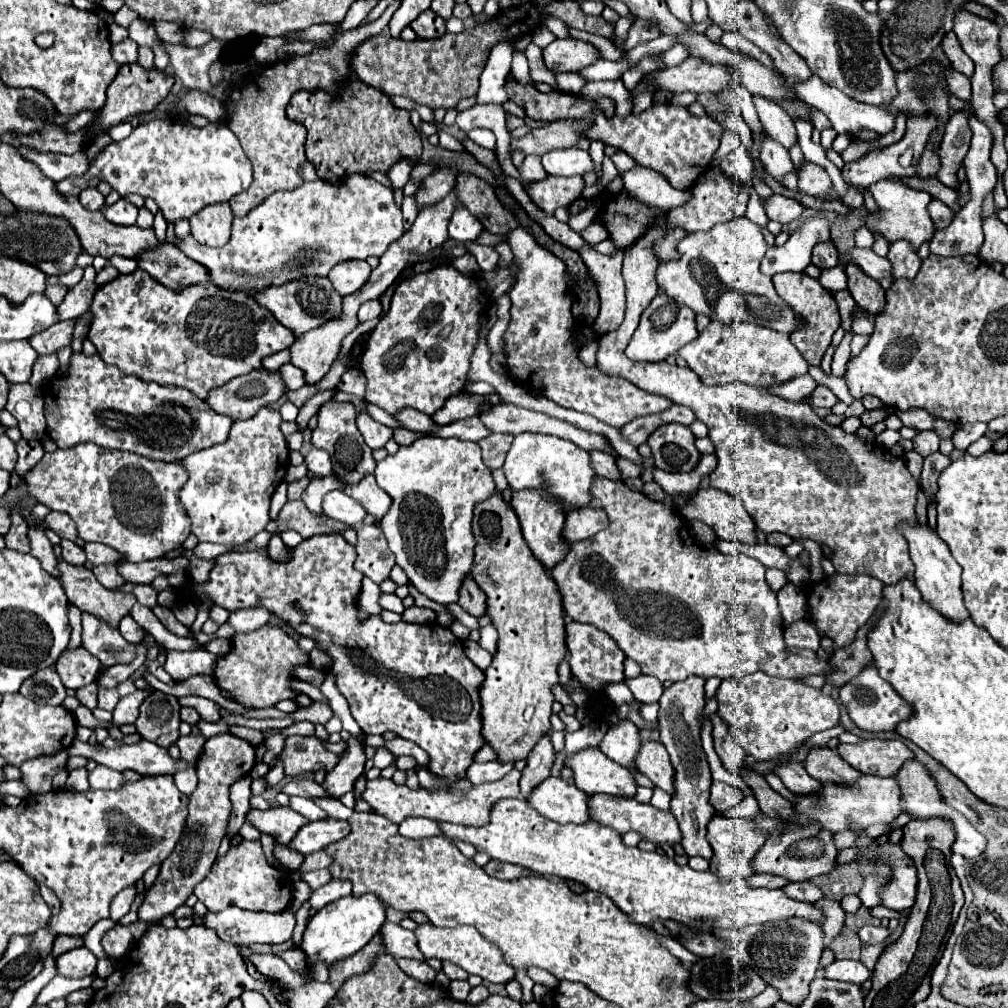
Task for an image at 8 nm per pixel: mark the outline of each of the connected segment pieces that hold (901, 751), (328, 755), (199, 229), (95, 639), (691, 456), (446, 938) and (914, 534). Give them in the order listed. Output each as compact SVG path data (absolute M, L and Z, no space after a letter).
M870 739L856 745L838 745L838 755L864 775L894 777L912 759L912 751L902 741Z
M288 737L286 747L280 755L284 763L284 773L288 777L298 777L302 773L316 773L320 769L330 771L338 755L328 751L316 737Z
M228 203L208 205L200 209L190 221L190 235L208 247L222 247L230 241L232 211Z
M82 613L82 647L100 659L104 667L130 663L136 657L136 647L124 641L118 629L108 627L90 613Z
M670 423L658 427L648 443L652 447L654 465L670 473L690 473L698 467L700 453L694 445L696 437L686 425Z
M420 925L416 931L416 939L418 939L418 947L424 953L426 959L436 957L440 961L448 959L454 965L462 967L464 971L468 971L470 975L480 975L484 981L490 983L508 983L516 977L516 971L512 969L512 965L508 965L504 961L504 955L500 953L500 949L496 949L496 945L490 945L490 941L474 927L436 927L436 925Z
M900 523L900 531L904 533L904 537L908 539L910 545L910 557L916 565L916 587L922 593L922 599L926 603L932 603L932 607L936 611L940 611L942 617L946 617L952 623L958 621L966 621L970 617L968 609L964 607L962 601L962 591L960 591L960 565L954 561L948 545L930 529L930 527L920 527L918 523L914 527L910 525L902 525Z

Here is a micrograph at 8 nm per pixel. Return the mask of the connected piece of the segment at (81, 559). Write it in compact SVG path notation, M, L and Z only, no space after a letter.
M62 541L62 557L70 563L70 565L84 565L86 563L86 553L84 549L80 549L76 543L72 541Z

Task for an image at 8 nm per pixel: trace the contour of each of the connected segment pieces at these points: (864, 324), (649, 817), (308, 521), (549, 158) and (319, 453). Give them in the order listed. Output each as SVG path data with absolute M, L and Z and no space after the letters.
M852 311L852 333L854 335L872 335L872 319L862 315L860 311Z
M596 795L596 797L590 797L590 819L602 823L602 825L608 825L612 829L616 829L620 835L628 833L628 831L640 831L644 835L646 841L652 841L652 843L680 843L680 829L676 825L676 819L674 815L668 811L660 811L656 807L652 807L650 803L642 805L638 803L636 799L626 799L626 797L612 797L612 795Z
M288 501L282 511L278 521L270 521L268 527L265 528L268 533L274 534L276 531L286 531L286 529L294 529L298 531L304 539L312 537L312 535L324 535L324 533L334 533L340 529L346 529L346 525L328 519L328 517L316 517L312 515L302 501Z
M576 147L544 153L542 165L548 175L564 175L564 177L584 175L586 171L594 169L594 163L592 163L588 151L580 151Z
M314 447L314 449L306 455L304 463L308 465L308 469L310 469L314 475L324 477L324 475L330 475L330 473L332 473L330 457L328 457L328 453L322 451L322 449L316 449L316 447Z

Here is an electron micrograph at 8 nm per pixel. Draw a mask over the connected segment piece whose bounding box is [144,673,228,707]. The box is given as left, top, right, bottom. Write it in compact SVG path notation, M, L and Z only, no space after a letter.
M144 673L144 679L152 685L152 689L174 695L174 697L198 695L198 697L206 697L206 699L222 705L222 707L228 705L228 701L220 699L220 691L218 691L218 687L216 687L216 683L212 681L210 675L192 675L192 677L188 677L188 679L180 681L180 683L174 683L174 685L166 685L166 683L158 681L152 673Z

